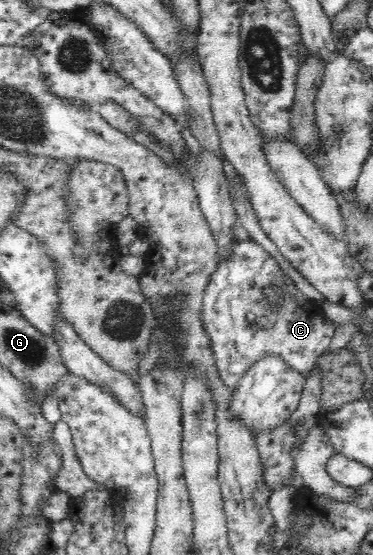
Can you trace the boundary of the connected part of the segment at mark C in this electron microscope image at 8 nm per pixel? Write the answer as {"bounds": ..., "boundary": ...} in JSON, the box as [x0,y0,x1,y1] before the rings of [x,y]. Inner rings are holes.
{"bounds":[201,237,335,390],"boundary":[[[251,237],[244,242],[236,242],[229,255],[224,255],[219,248],[217,256],[217,269],[211,274],[205,288],[201,319],[205,331],[211,338],[213,357],[216,359],[216,368],[222,382],[233,390],[246,371],[257,360],[266,356],[279,356],[294,370],[304,374],[314,369],[318,358],[327,350],[335,330],[333,324],[322,318],[322,312],[318,312],[316,302],[310,302],[295,282],[279,267],[274,257]],[[270,285],[276,285],[280,289],[280,295],[285,299],[278,309],[263,294],[263,290]]]}

